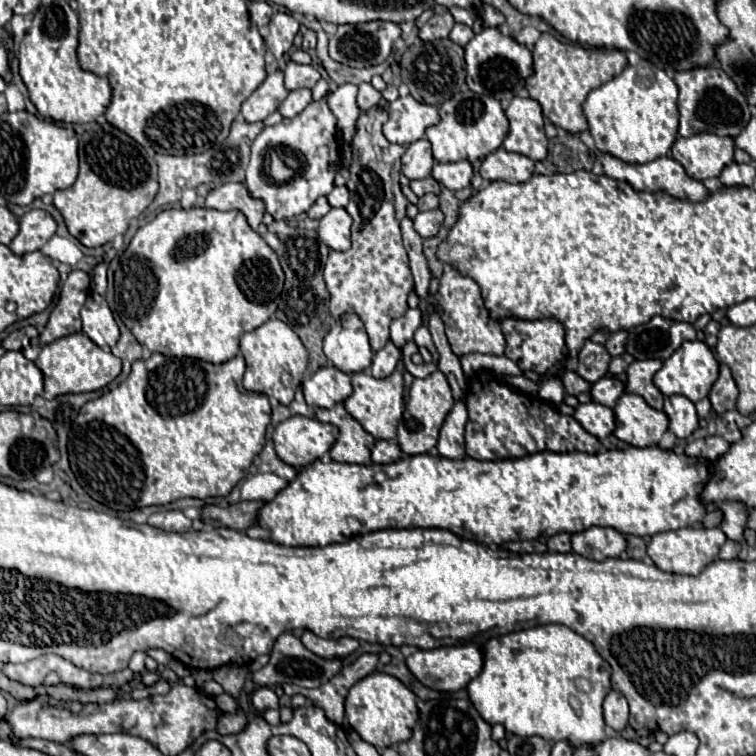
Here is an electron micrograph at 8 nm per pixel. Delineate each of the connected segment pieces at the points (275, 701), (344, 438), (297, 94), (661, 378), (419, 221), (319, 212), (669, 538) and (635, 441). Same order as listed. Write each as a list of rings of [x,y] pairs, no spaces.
[[[258,687],[252,695],[252,705],[258,711],[258,715],[264,715],[266,709],[279,709],[279,697],[270,687]]]
[[[342,403],[332,409],[316,409],[316,419],[336,425],[340,435],[330,449],[330,457],[342,463],[360,463],[370,465],[370,449],[374,445],[374,437],[364,431],[364,427],[344,409]]]
[[[298,89],[298,91],[292,91],[292,93],[280,103],[278,111],[280,111],[280,115],[282,115],[284,119],[292,119],[292,117],[296,117],[310,101],[312,101],[310,89]]]
[[[686,341],[682,347],[668,359],[664,361],[662,369],[654,375],[654,385],[666,395],[684,395],[692,403],[698,403],[704,399],[712,387],[712,383],[718,379],[718,361],[714,359],[712,351],[706,347],[702,341]]]
[[[440,209],[434,211],[422,211],[414,219],[414,229],[422,239],[432,239],[438,235],[438,229],[444,223],[444,215]]]
[[[322,197],[322,199],[318,199],[312,207],[310,207],[310,211],[308,211],[308,217],[310,219],[322,219],[326,213],[330,211],[330,205],[328,205],[328,201],[326,201],[326,197]]]
[[[684,527],[680,531],[664,531],[656,533],[648,543],[648,557],[654,561],[654,565],[662,571],[680,573],[680,575],[698,575],[708,563],[712,563],[718,557],[720,547],[724,545],[726,535],[722,529],[706,529],[706,527]]]
[[[624,393],[616,407],[616,429],[614,435],[632,447],[658,445],[660,437],[668,429],[668,419],[664,411],[656,411],[638,395]]]

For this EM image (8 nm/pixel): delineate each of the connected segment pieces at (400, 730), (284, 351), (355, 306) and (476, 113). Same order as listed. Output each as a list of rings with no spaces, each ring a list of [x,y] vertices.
[[[370,673],[368,677],[360,679],[354,687],[350,687],[346,697],[346,719],[366,743],[382,751],[384,747],[410,739],[412,727],[418,719],[416,695],[392,675]]]
[[[268,319],[258,329],[242,335],[240,349],[246,359],[244,389],[264,393],[268,397],[278,399],[278,403],[282,405],[290,405],[308,365],[308,351],[302,345],[300,337],[280,319]]]
[[[356,121],[356,133],[352,137],[352,155],[354,161],[350,165],[350,181],[346,183],[350,191],[350,203],[346,207],[348,215],[354,219],[352,223],[352,247],[344,253],[330,251],[328,263],[324,267],[324,281],[330,291],[330,313],[332,317],[340,317],[346,311],[354,311],[360,315],[360,319],[366,325],[366,333],[370,337],[370,345],[374,351],[382,349],[388,343],[388,327],[394,317],[400,317],[406,309],[406,297],[408,291],[414,287],[414,277],[410,275],[410,263],[406,249],[402,245],[402,233],[400,233],[400,221],[406,215],[406,197],[404,207],[400,207],[400,213],[396,211],[396,197],[398,197],[398,175],[400,175],[400,157],[404,155],[402,145],[390,143],[382,135],[382,123],[380,121]]]
[[[460,91],[452,99],[440,105],[440,123],[426,129],[426,139],[432,143],[432,155],[440,163],[452,161],[480,161],[502,145],[508,131],[508,119],[500,101],[490,95],[474,95],[472,91]]]

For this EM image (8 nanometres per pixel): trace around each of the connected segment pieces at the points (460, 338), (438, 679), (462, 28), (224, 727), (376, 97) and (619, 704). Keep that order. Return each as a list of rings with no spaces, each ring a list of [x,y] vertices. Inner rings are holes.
[[[444,265],[444,273],[440,277],[440,289],[436,293],[436,301],[442,305],[442,319],[446,325],[446,335],[448,335],[452,351],[458,357],[474,352],[504,354],[505,337],[500,331],[498,321],[490,315],[490,309],[484,305],[482,291],[474,279],[462,275],[452,265]]]
[[[474,643],[456,645],[456,647],[438,647],[432,651],[418,649],[406,659],[406,665],[412,671],[412,675],[426,687],[432,687],[438,691],[460,691],[468,685],[468,681],[480,675],[484,665],[484,653],[482,653],[482,647]]]
[[[454,25],[454,29],[450,31],[450,39],[452,39],[454,43],[462,45],[462,47],[464,47],[472,37],[474,37],[474,31],[472,31],[470,27],[466,27],[466,25]]]
[[[238,711],[236,715],[228,715],[224,713],[222,719],[218,721],[218,733],[220,735],[236,735],[246,727],[246,717],[242,711]]]
[[[362,83],[358,85],[358,107],[362,113],[366,113],[368,109],[372,109],[378,101],[380,101],[380,91],[376,91],[370,83]]]
[[[610,691],[604,699],[604,721],[610,729],[620,733],[628,725],[628,701],[622,693]]]

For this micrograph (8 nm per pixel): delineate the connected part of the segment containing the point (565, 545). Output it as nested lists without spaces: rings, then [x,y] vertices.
[[[556,533],[548,539],[548,551],[556,553],[568,553],[570,551],[570,534]]]

